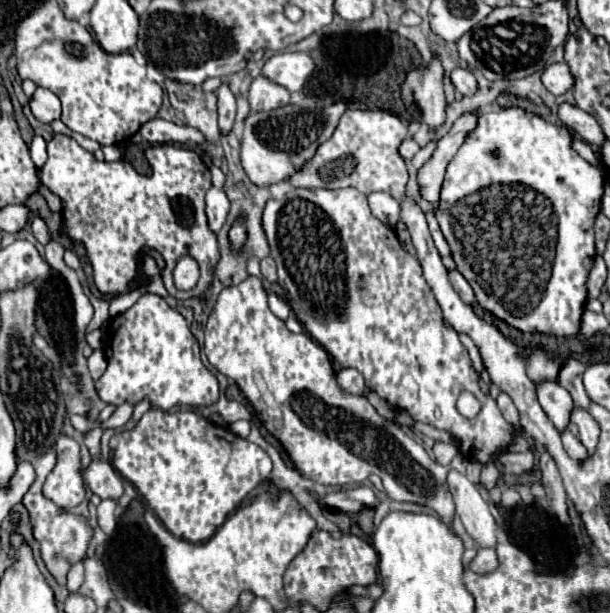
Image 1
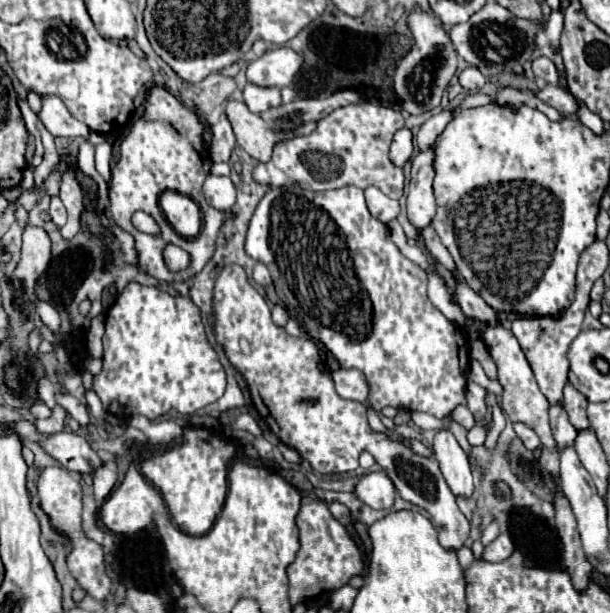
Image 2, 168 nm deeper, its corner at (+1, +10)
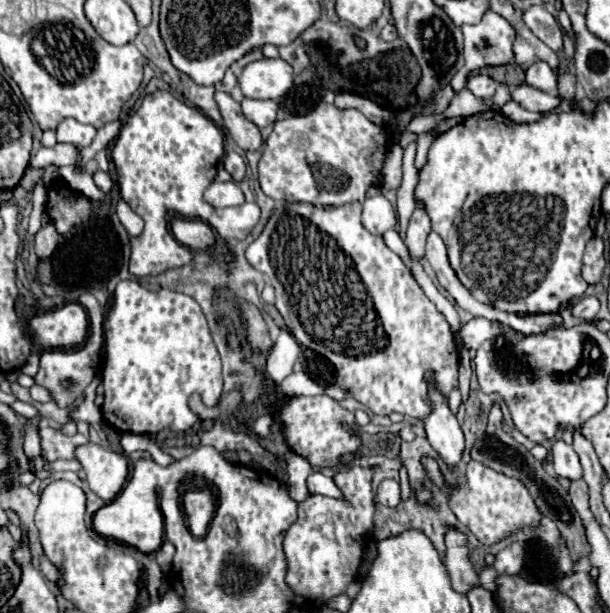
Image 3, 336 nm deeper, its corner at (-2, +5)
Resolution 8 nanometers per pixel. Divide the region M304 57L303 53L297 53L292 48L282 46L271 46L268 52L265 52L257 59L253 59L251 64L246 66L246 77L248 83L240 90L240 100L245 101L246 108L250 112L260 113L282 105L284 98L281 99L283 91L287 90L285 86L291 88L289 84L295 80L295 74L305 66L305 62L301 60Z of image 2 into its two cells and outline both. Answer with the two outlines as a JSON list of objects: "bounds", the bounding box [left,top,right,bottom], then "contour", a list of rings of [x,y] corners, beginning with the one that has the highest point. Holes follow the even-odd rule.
[{"bounds":[246,46,305,90],"contour":[[[271,46],[251,64],[246,66],[246,77],[250,84],[262,87],[274,87],[280,90],[291,88],[289,84],[295,80],[295,74],[305,66],[301,60],[303,53],[297,53],[292,48]]]},{"bounds":[240,83,284,113],"contour":[[[247,83],[242,90],[240,90],[240,100],[245,101],[246,108],[250,112],[260,113],[282,105],[284,98],[281,99],[283,90],[274,87],[262,87],[255,84]]]}]

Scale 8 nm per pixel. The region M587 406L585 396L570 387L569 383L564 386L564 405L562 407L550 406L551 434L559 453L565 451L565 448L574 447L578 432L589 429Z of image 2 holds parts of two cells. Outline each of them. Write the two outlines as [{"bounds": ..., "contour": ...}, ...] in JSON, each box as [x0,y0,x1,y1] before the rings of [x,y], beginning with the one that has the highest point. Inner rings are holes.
[{"bounds":[564,383,590,432],"contour":[[[569,383],[564,386],[564,409],[569,417],[569,422],[578,432],[589,429],[590,422],[588,420],[586,409],[588,406],[587,399],[581,395],[578,390],[570,387]]]},{"bounds":[549,406,578,453],"contour":[[[550,406],[549,410],[551,434],[557,444],[559,453],[565,451],[565,448],[574,447],[575,439],[578,436],[577,430],[569,422],[564,407]]]}]

